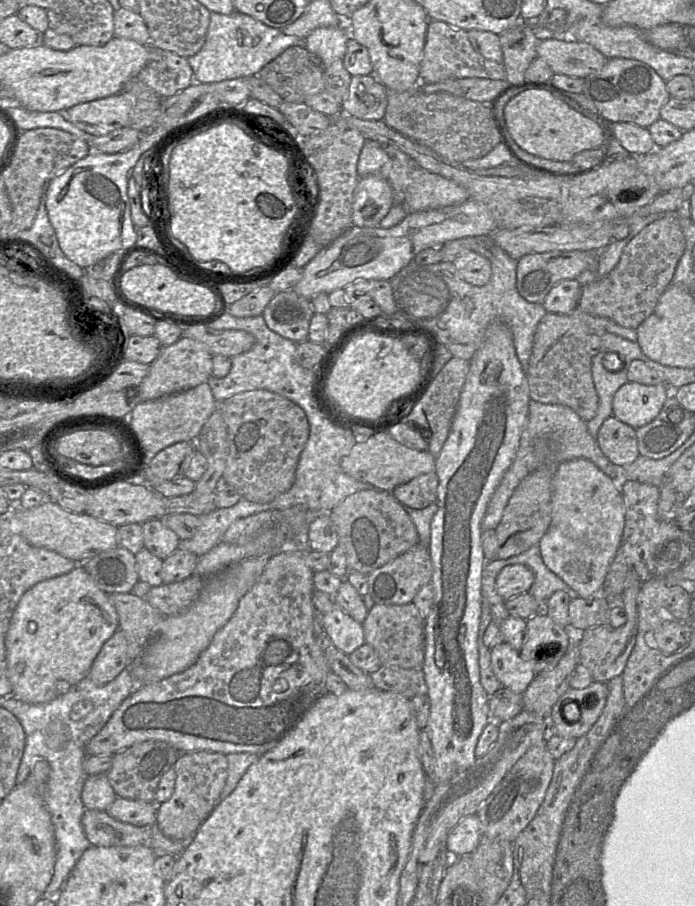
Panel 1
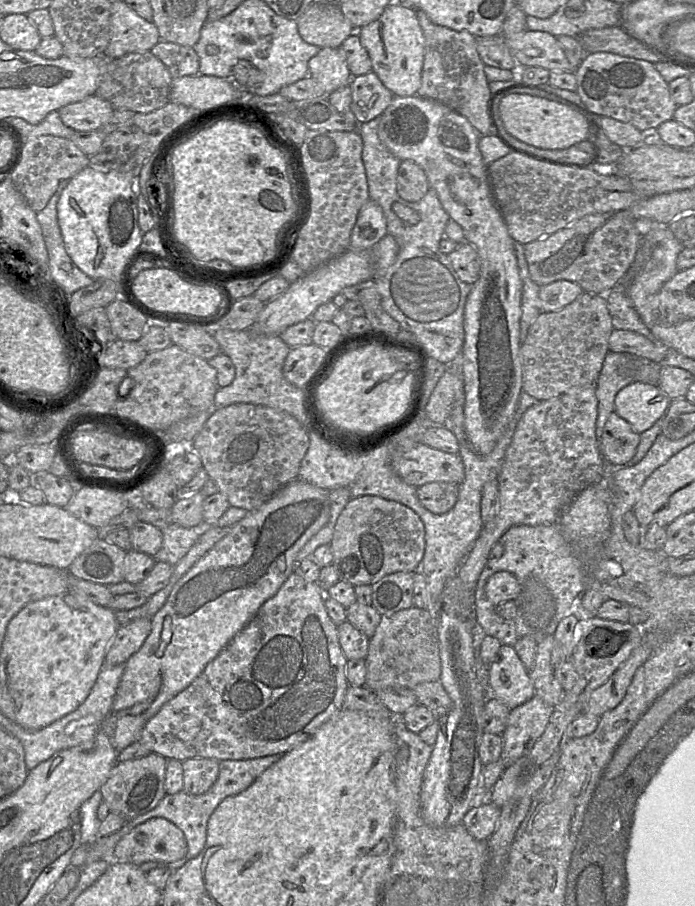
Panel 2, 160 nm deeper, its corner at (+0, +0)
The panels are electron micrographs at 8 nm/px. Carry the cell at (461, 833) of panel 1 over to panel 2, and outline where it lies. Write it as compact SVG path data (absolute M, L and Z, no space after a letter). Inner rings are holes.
M489 801L475 804L465 814L461 824L475 839L487 841L496 829L500 809Z

